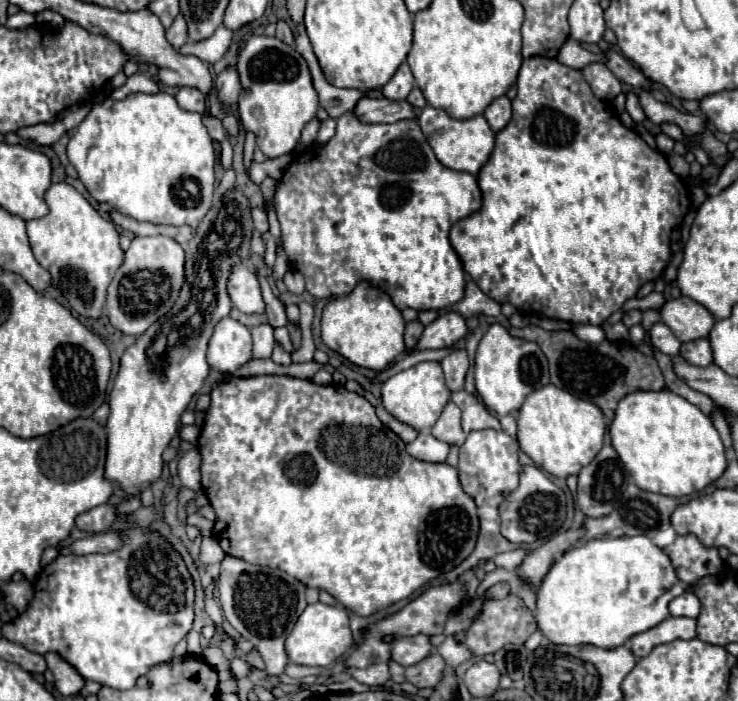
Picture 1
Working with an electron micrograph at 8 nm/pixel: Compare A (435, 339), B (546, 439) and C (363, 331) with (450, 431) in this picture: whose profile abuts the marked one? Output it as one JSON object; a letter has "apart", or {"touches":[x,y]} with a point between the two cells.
{"A":"apart","B":"apart","C":"apart"}

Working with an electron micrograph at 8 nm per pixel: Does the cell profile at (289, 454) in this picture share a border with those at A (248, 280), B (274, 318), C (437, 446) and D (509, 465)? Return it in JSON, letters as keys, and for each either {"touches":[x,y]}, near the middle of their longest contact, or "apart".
{"A":"apart","B":"apart","C":{"touches":[420,459]},"D":{"touches":[464,490]}}

